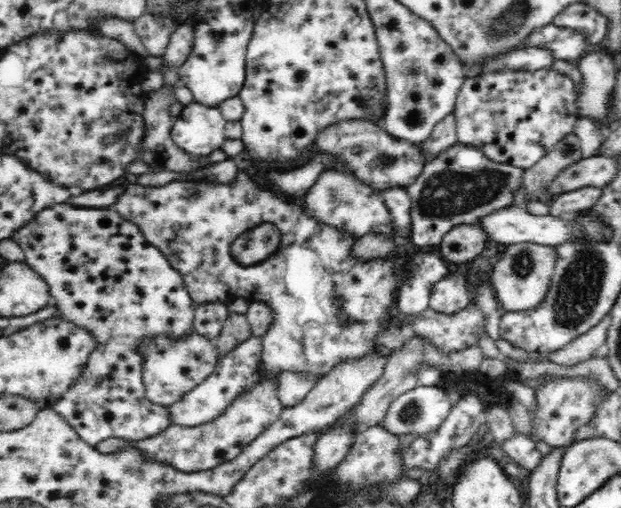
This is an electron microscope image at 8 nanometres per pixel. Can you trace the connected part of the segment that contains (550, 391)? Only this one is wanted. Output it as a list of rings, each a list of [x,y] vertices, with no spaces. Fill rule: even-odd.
[[[565,376],[561,381],[551,381],[547,385],[543,385],[539,389],[539,393],[535,391],[535,401],[537,401],[537,409],[535,417],[532,418],[531,438],[543,439],[553,448],[561,448],[575,441],[573,439],[574,432],[585,425],[592,416],[591,404],[594,403],[596,397],[597,379],[589,377],[579,377],[579,379],[569,379]]]

